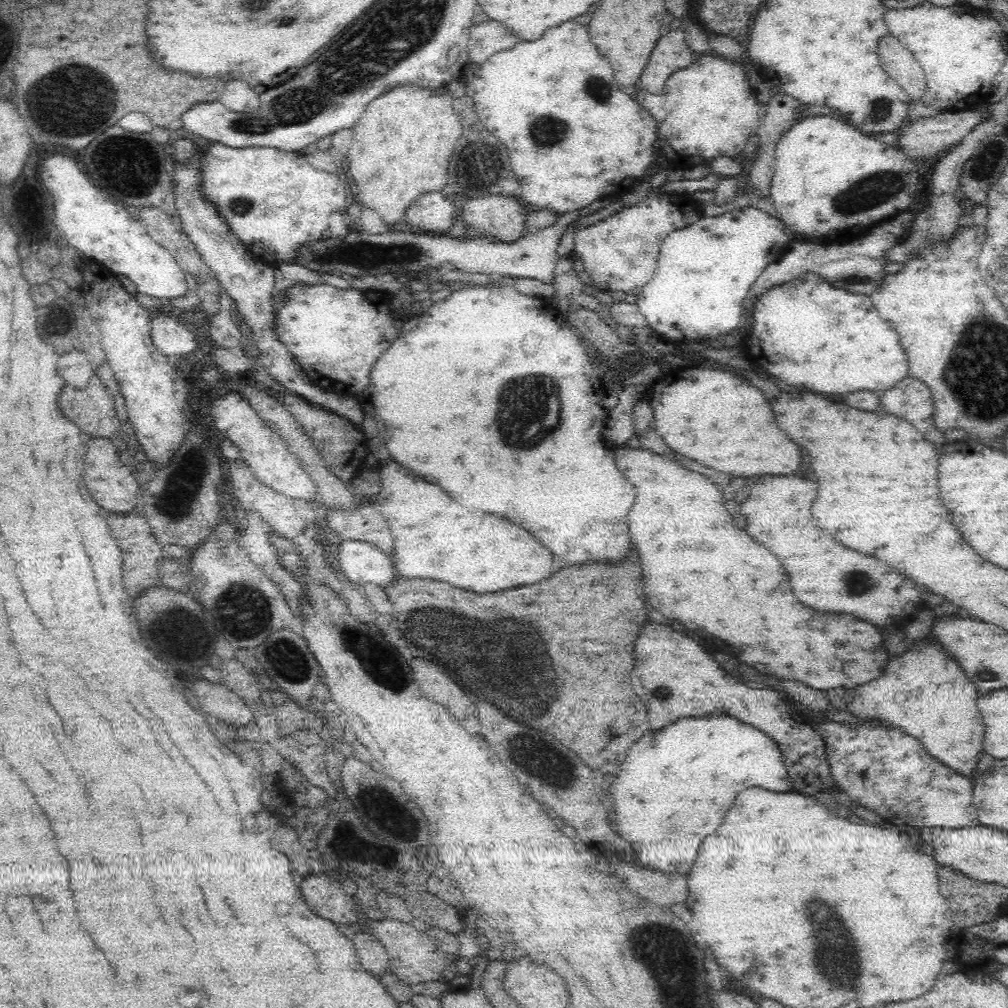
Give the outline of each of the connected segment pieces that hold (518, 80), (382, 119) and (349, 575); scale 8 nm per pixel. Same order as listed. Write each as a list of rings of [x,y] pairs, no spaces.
[[[564,22],[560,26],[554,26],[550,30],[544,32],[544,36],[536,42],[520,42],[516,46],[512,46],[510,50],[502,50],[498,54],[493,54],[484,64],[477,65],[469,62],[461,70],[459,76],[466,85],[466,95],[468,95],[473,101],[476,114],[482,119],[484,126],[500,141],[504,146],[508,146],[508,152],[510,152],[510,160],[512,160],[512,170],[520,182],[520,194],[517,194],[517,198],[524,206],[538,206],[538,209],[552,209],[558,214],[562,212],[575,211],[587,207],[588,204],[596,202],[596,200],[603,199],[602,196],[608,196],[608,194],[614,194],[614,192],[620,192],[624,188],[630,188],[636,178],[640,178],[644,174],[644,170],[652,164],[650,158],[652,158],[652,144],[656,140],[656,122],[652,120],[652,116],[642,108],[638,106],[635,100],[632,100],[626,90],[618,88],[619,84],[616,84],[614,76],[612,76],[612,68],[608,64],[608,60],[604,56],[598,54],[596,46],[590,42],[590,36],[588,36],[588,30],[584,24],[578,24],[578,22]]]
[[[402,84],[369,102],[353,126],[353,141],[347,150],[349,172],[356,180],[360,202],[364,202],[366,208],[372,208],[383,223],[398,223],[419,195],[441,191],[446,186],[449,160],[463,133],[461,122],[453,111],[454,99],[445,86],[434,89]]]
[[[345,540],[337,548],[337,558],[340,570],[347,584],[362,589],[366,584],[376,584],[385,589],[391,582],[394,582],[394,563],[390,556],[378,549],[376,545],[365,541]]]

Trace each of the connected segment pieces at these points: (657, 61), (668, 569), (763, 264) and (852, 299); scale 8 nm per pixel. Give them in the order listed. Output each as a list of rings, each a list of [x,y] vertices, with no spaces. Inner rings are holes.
[[[682,27],[662,36],[652,51],[646,68],[640,75],[638,88],[652,94],[662,94],[666,80],[680,68],[688,68],[692,62],[692,51],[684,43]]]
[[[616,448],[616,466],[638,490],[628,520],[632,542],[642,564],[646,598],[652,608],[656,608],[668,618],[682,622],[690,630],[700,632],[700,636],[726,642],[728,646],[738,650],[738,658],[742,654],[750,656],[756,652],[756,664],[762,664],[764,668],[754,670],[758,670],[760,674],[770,674],[776,680],[800,680],[810,688],[828,691],[842,686],[852,689],[883,674],[888,656],[882,650],[882,636],[878,634],[878,628],[863,620],[848,618],[844,614],[818,614],[816,610],[798,602],[780,560],[764,546],[754,542],[746,534],[746,530],[740,530],[736,526],[734,518],[724,508],[724,498],[720,490],[712,480],[644,448]]]
[[[756,208],[736,210],[718,215],[718,218],[702,217],[692,226],[672,232],[664,240],[658,258],[658,268],[652,280],[637,295],[636,306],[656,335],[675,345],[722,338],[740,324],[742,302],[748,296],[748,290],[754,280],[769,264],[784,256],[788,244],[790,240],[784,234],[784,224]]]
[[[804,272],[792,282],[772,286],[754,302],[754,328],[746,338],[746,352],[756,364],[790,386],[804,386],[808,392],[846,394],[854,390],[888,390],[909,376],[908,360],[892,324],[882,320],[870,298],[830,286],[819,274]]]

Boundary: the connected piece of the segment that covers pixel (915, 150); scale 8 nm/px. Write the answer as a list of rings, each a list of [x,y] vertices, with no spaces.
[[[987,108],[983,111],[961,111],[961,112],[944,112],[937,117],[919,117],[912,119],[904,116],[900,123],[891,133],[897,134],[897,148],[904,151],[912,161],[917,164],[922,161],[934,158],[940,150],[951,149],[966,136],[967,132],[976,126],[978,120],[982,120],[987,114]]]

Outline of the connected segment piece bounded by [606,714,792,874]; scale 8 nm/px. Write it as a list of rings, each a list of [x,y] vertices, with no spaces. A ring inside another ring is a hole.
[[[708,714],[702,718],[682,718],[658,732],[646,734],[630,747],[620,770],[614,774],[616,780],[610,785],[609,797],[613,805],[611,820],[617,831],[632,844],[638,863],[672,862],[672,872],[686,874],[698,856],[698,848],[704,836],[712,834],[724,820],[724,814],[732,808],[734,798],[740,790],[760,786],[772,792],[790,792],[792,782],[782,762],[778,744],[764,732],[750,728],[726,714]]]

